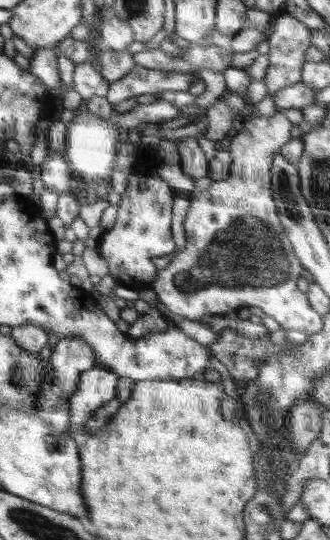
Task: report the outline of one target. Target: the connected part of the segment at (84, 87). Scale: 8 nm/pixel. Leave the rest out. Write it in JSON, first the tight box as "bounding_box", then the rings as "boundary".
{"bounding_box":[72,61,111,102],"boundary":[[[87,61],[75,65],[72,89],[81,95],[83,102],[87,102],[93,95],[107,97],[111,83],[100,74],[95,65]]]}

